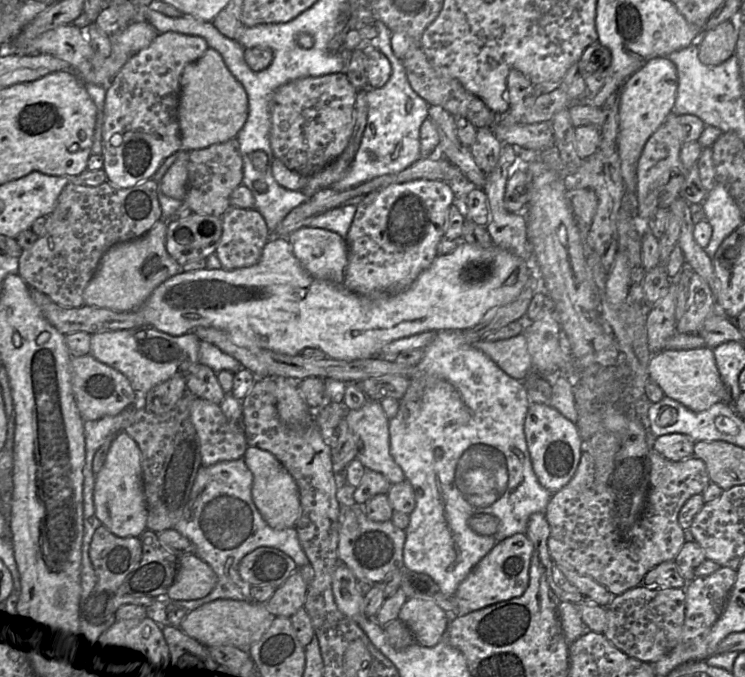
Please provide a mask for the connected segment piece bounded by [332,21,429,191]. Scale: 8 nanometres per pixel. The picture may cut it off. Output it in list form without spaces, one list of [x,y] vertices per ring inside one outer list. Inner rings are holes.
[[[376,21],[375,26],[378,31],[377,37],[371,42],[364,43],[371,43],[388,58],[391,63],[391,76],[387,83],[381,88],[368,88],[366,90],[366,98],[368,103],[367,124],[362,136],[359,150],[357,151],[355,159],[350,166],[347,174],[340,181],[336,182],[332,186],[333,189],[337,188],[340,191],[353,188],[376,177],[397,174],[410,167],[422,158],[420,152],[420,128],[423,121],[429,117],[429,104],[422,97],[420,97],[410,86],[403,62],[395,56],[392,50],[392,32],[390,31],[390,29],[380,21]],[[370,151],[375,153],[375,160],[370,159]]]

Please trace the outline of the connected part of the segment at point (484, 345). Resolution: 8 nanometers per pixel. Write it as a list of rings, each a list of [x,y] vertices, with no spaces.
[[[523,334],[496,341],[480,339],[473,344],[516,380],[523,381],[532,372],[532,360]]]

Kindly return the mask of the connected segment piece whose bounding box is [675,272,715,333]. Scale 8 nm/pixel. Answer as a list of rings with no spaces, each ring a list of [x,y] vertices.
[[[693,273],[684,315],[676,321],[677,333],[699,333],[705,319],[714,311],[715,299],[708,283]]]

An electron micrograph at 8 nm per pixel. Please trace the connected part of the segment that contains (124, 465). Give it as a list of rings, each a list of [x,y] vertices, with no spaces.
[[[120,431],[111,442],[103,466],[95,476],[95,513],[101,524],[118,537],[140,537],[147,530],[147,505],[143,491],[141,452],[135,440]]]

